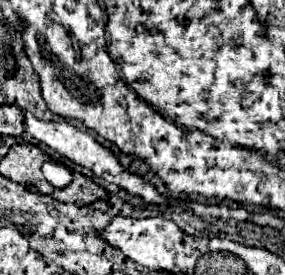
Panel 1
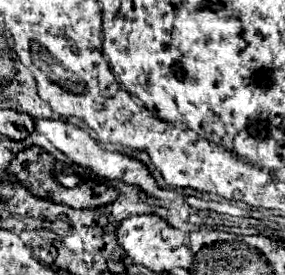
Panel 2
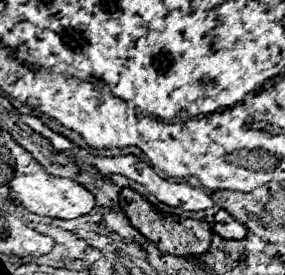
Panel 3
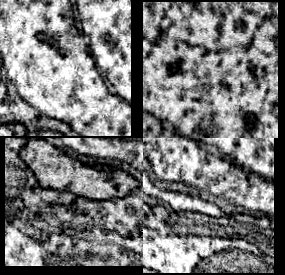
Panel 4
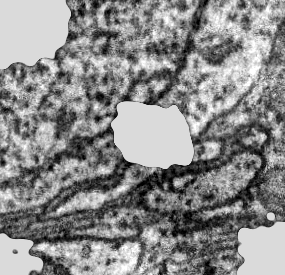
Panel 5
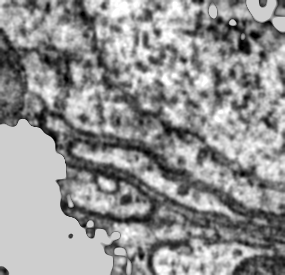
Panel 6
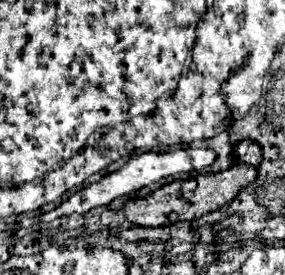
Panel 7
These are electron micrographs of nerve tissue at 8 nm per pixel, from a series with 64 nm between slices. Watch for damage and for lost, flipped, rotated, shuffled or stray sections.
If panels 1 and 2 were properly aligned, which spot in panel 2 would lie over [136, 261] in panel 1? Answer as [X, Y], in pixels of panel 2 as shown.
[136, 259]

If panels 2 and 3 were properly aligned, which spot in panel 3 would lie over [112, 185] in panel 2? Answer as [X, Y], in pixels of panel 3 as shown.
[138, 194]

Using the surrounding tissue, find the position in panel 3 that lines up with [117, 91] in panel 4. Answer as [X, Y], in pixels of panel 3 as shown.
[178, 122]

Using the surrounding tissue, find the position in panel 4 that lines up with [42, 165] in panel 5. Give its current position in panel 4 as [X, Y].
[229, 161]

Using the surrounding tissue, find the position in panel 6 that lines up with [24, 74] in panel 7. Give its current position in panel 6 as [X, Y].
[261, 72]

